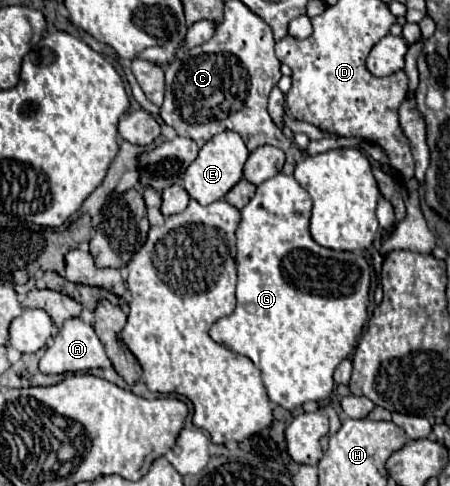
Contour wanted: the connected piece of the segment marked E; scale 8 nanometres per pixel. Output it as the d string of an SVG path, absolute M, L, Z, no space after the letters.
M224 130L210 138L198 152L198 158L188 166L184 174L184 188L190 198L198 200L200 204L212 204L228 194L228 190L242 178L242 168L248 158L248 150L234 130Z

